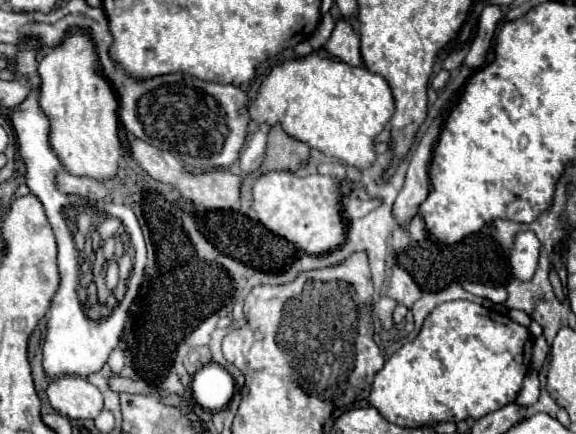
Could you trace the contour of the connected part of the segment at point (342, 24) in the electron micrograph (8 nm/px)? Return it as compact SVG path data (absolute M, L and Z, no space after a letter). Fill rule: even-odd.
M346 18L336 20L332 36L326 42L326 50L332 56L336 56L336 58L340 58L340 60L344 60L344 62L348 62L352 66L362 64L360 38L354 34L354 30L352 30L352 26L350 26L350 22Z

